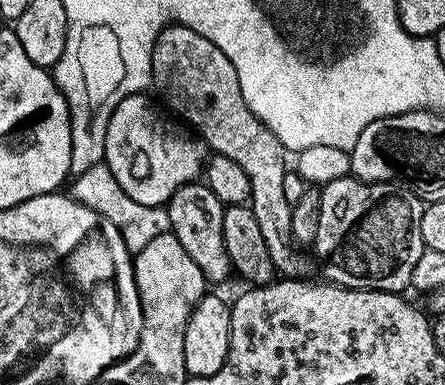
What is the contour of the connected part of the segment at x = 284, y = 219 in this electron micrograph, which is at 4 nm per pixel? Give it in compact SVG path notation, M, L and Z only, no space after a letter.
M170 23L161 30L153 46L151 78L154 91L163 95L162 103L167 103L166 107L180 121L190 125L212 153L233 158L233 162L245 170L251 191L249 203L276 269L287 278L306 277L311 264L303 253L306 251L300 250L291 239L292 204L289 198L285 198L289 153L277 134L273 134L273 130L269 130L269 126L261 123L257 114L249 110L245 94L241 94L241 82L233 62L225 58L209 38L197 34L197 30L189 30L189 26L184 24Z

